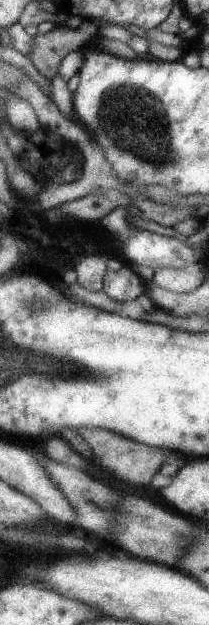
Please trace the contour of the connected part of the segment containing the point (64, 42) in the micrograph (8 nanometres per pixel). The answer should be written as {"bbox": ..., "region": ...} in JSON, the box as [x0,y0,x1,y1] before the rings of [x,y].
{"bbox":[25,19,98,80],"region":[[[91,19],[82,20],[76,29],[58,24],[44,34],[32,37],[32,46],[25,56],[32,66],[47,80],[58,73],[58,67],[65,54],[70,50],[81,50],[98,38],[97,28]]]}

